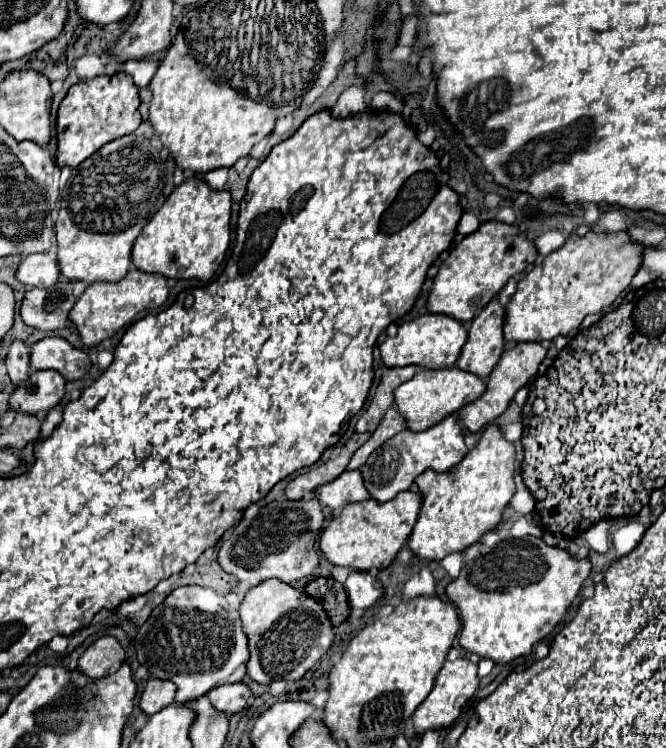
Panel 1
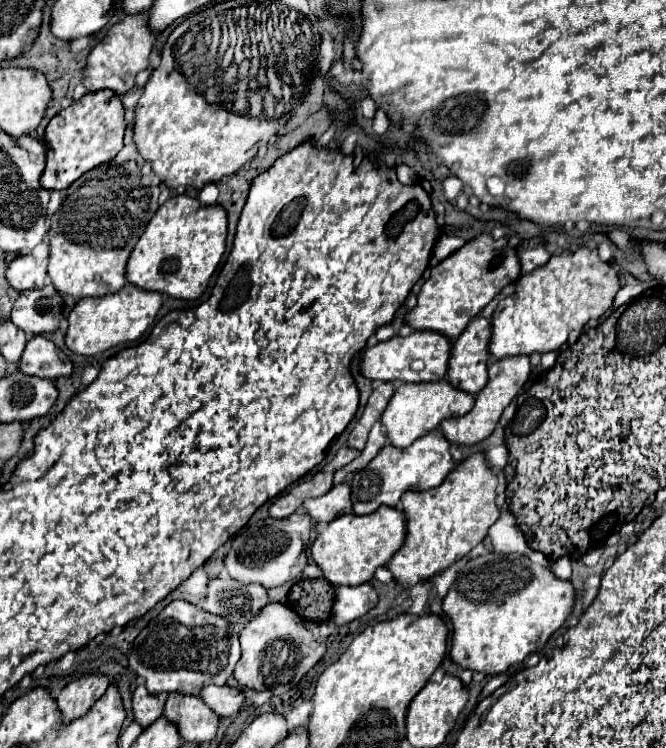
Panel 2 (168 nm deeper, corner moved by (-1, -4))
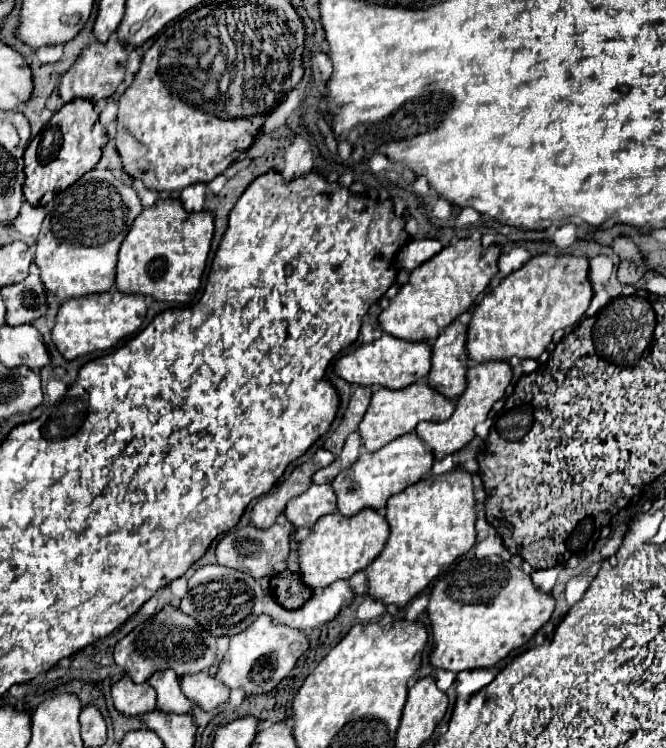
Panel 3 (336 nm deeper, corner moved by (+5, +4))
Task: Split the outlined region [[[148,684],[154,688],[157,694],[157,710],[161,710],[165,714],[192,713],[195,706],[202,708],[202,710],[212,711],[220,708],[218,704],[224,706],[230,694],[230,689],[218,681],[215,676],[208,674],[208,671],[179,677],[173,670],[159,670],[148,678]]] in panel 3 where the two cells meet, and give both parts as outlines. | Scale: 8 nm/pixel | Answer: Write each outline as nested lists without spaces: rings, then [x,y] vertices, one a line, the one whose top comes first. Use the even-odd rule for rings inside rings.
[[[159,670],[148,678],[148,684],[154,688],[157,694],[157,710],[165,714],[192,713],[195,708],[193,702],[182,693],[179,684],[179,676],[173,670]]]
[[[208,671],[196,672],[179,677],[182,693],[202,710],[212,711],[224,706],[228,700],[230,689],[218,681]]]

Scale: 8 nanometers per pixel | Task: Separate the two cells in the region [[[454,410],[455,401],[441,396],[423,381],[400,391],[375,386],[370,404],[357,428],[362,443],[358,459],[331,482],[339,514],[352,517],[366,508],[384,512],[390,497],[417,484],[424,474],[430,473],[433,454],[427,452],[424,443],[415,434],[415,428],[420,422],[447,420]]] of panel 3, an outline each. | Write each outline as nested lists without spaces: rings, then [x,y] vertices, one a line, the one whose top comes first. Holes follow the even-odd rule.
[[[417,382],[400,391],[392,391],[388,388],[373,388],[370,404],[358,425],[357,431],[361,438],[362,448],[365,451],[376,452],[386,444],[400,438],[405,434],[411,434],[420,422],[440,422],[452,416],[455,410],[455,401],[452,401],[426,383]]]
[[[415,431],[392,440],[376,452],[365,451],[362,448],[356,462],[350,468],[340,472],[331,482],[336,494],[337,511],[347,517],[355,516],[366,508],[384,512],[388,499],[408,486],[417,484],[420,479],[423,479],[424,474],[431,472],[433,462],[433,454],[427,452]]]

